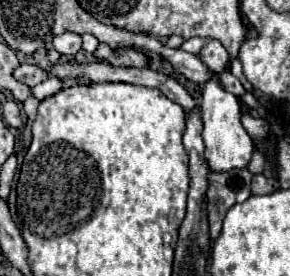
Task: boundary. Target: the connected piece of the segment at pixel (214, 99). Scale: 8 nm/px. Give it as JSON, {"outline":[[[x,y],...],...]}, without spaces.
{"outline":[[[212,74],[212,78],[204,84],[200,110],[202,110],[202,124],[204,124],[202,138],[206,144],[204,154],[210,164],[210,170],[224,172],[224,170],[232,170],[232,168],[246,168],[246,164],[250,162],[250,156],[254,152],[254,142],[240,122],[240,116],[242,116],[240,98],[222,88],[218,74]]]}

